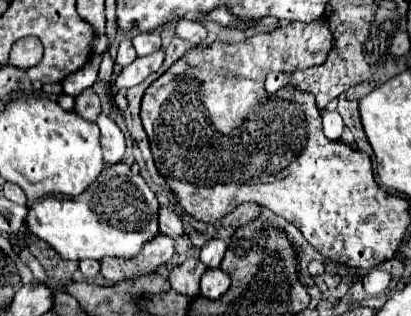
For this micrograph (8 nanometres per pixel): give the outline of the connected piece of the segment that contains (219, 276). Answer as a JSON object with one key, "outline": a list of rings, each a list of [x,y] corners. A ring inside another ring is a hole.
{"outline":[[[207,270],[201,278],[201,296],[209,300],[217,300],[221,294],[227,292],[231,278],[223,274],[223,270]]]}

